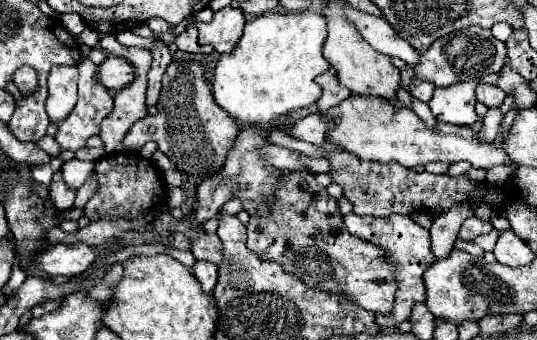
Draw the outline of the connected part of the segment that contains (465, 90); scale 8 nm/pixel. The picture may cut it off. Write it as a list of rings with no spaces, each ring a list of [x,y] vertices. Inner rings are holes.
[[[491,73],[485,79],[457,83],[455,87],[437,87],[433,93],[433,99],[429,101],[429,107],[439,121],[445,121],[451,125],[469,125],[477,121],[477,113],[475,109],[471,109],[475,87],[479,83],[495,85],[497,81],[499,81],[499,73]]]

